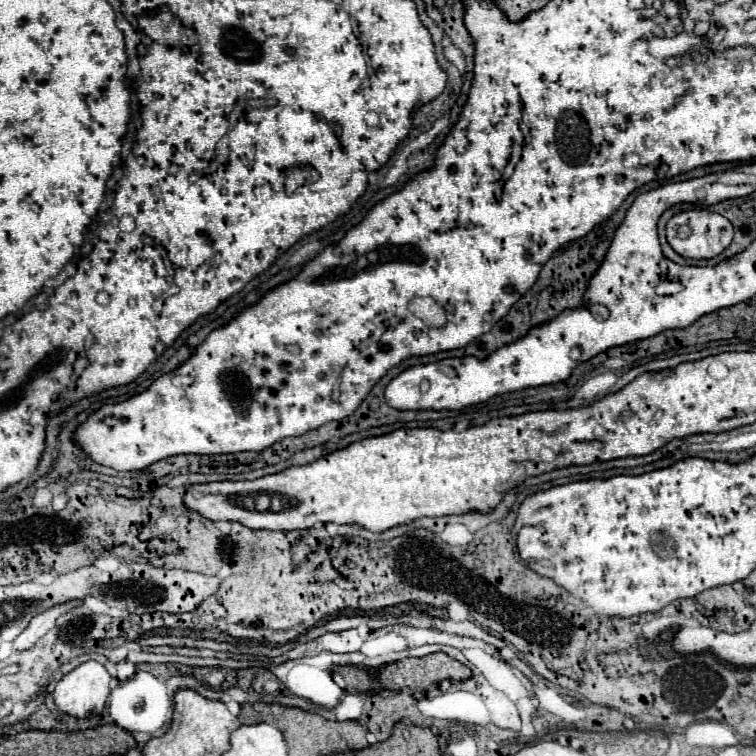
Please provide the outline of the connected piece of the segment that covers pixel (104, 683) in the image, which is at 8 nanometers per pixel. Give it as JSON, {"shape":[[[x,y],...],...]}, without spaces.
{"shape":[[[86,662],[66,674],[54,688],[54,704],[58,712],[86,718],[100,714],[110,694],[110,674],[98,662]]]}

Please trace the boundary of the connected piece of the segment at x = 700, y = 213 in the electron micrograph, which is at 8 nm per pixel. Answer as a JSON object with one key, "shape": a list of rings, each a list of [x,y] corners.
{"shape":[[[696,208],[696,210],[686,210],[686,212],[678,212],[670,218],[668,226],[666,226],[666,238],[668,244],[684,258],[694,258],[694,260],[708,260],[718,256],[720,252],[724,252],[732,238],[734,238],[734,230],[728,218],[724,218],[722,214],[716,214],[712,210],[706,208]]]}

